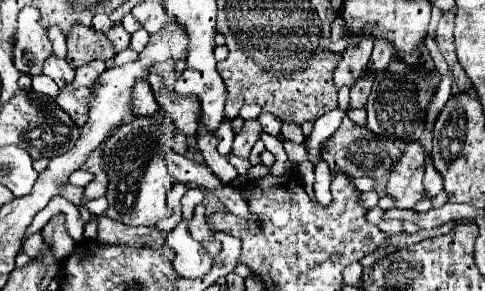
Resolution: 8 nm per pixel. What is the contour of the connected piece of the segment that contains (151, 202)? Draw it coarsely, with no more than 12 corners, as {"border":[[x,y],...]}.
{"border":[[170,115],[120,125],[102,143],[104,217],[154,227],[170,215]]}

